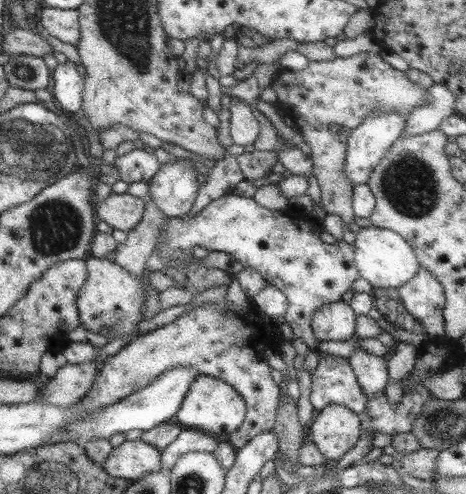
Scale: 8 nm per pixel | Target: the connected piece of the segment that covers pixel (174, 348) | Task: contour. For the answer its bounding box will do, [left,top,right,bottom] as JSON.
[79,301,281,451]

